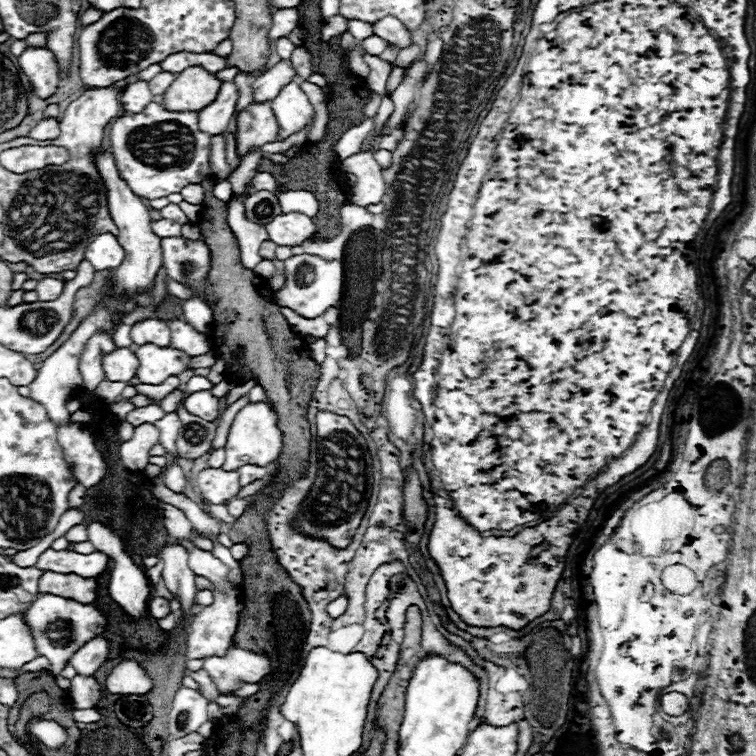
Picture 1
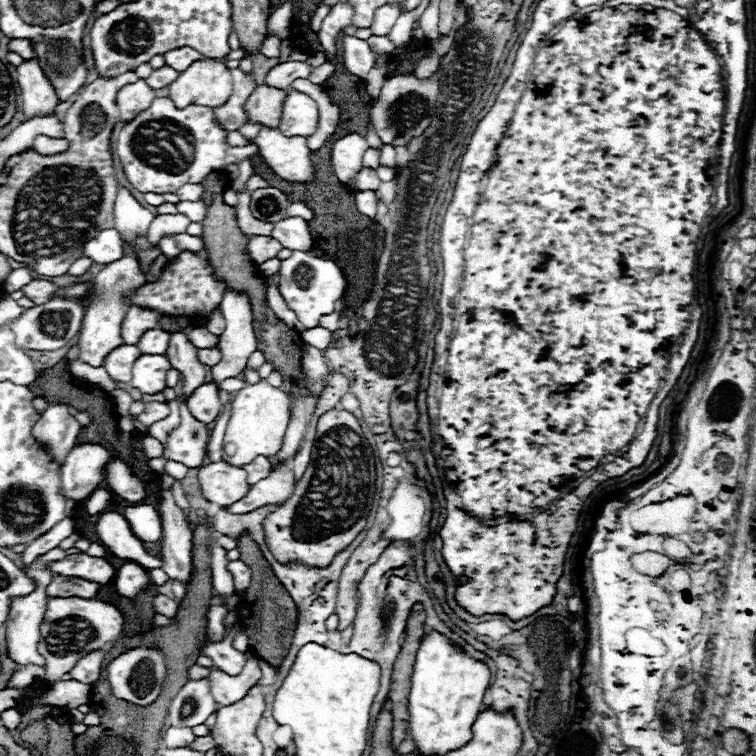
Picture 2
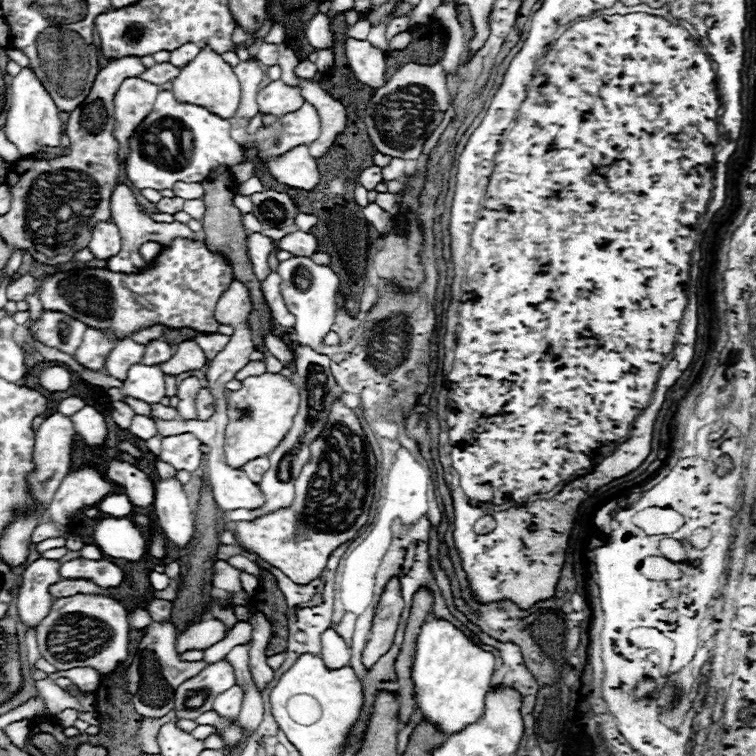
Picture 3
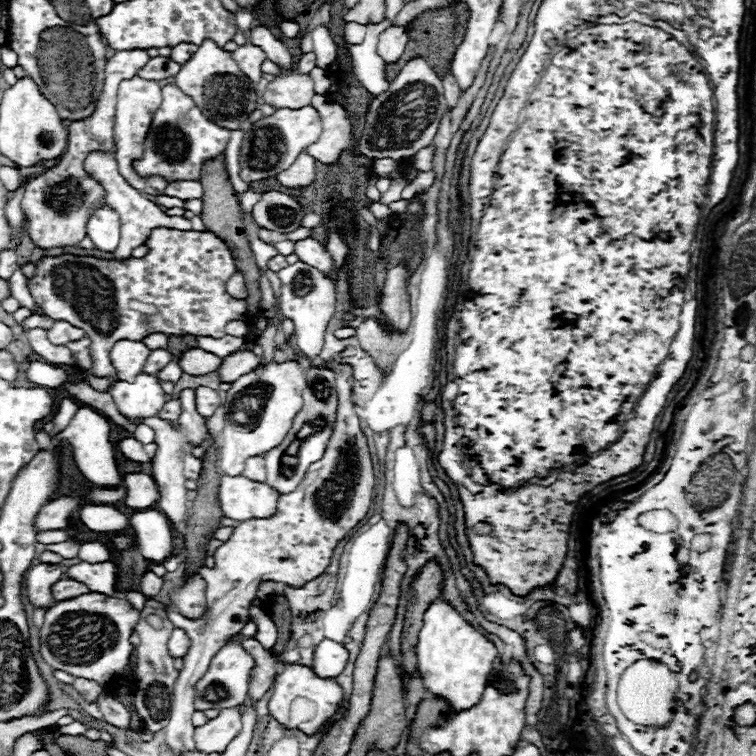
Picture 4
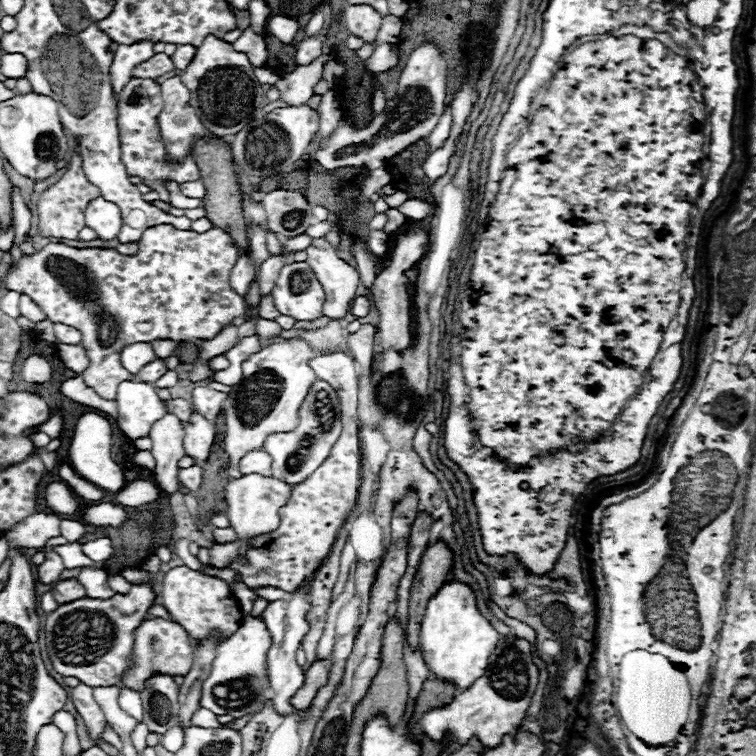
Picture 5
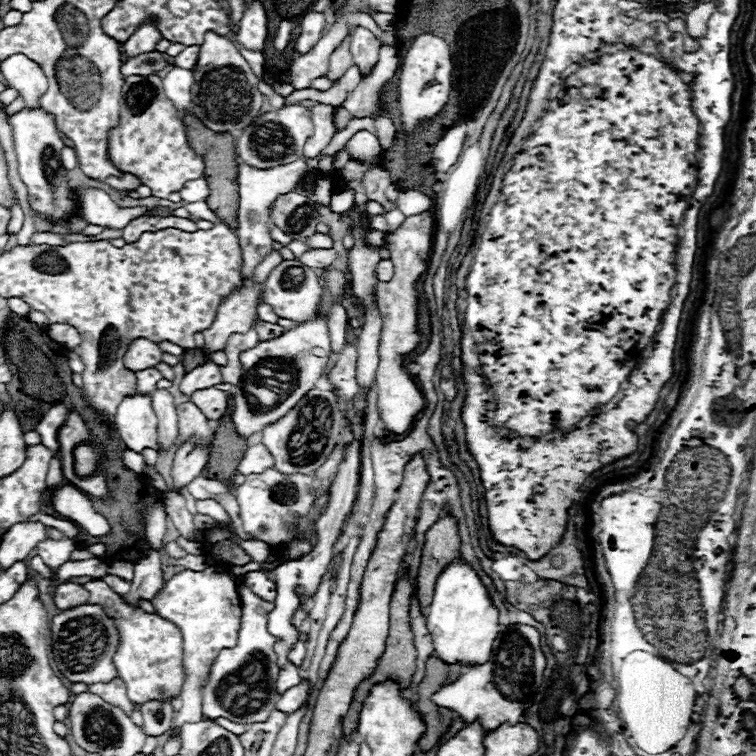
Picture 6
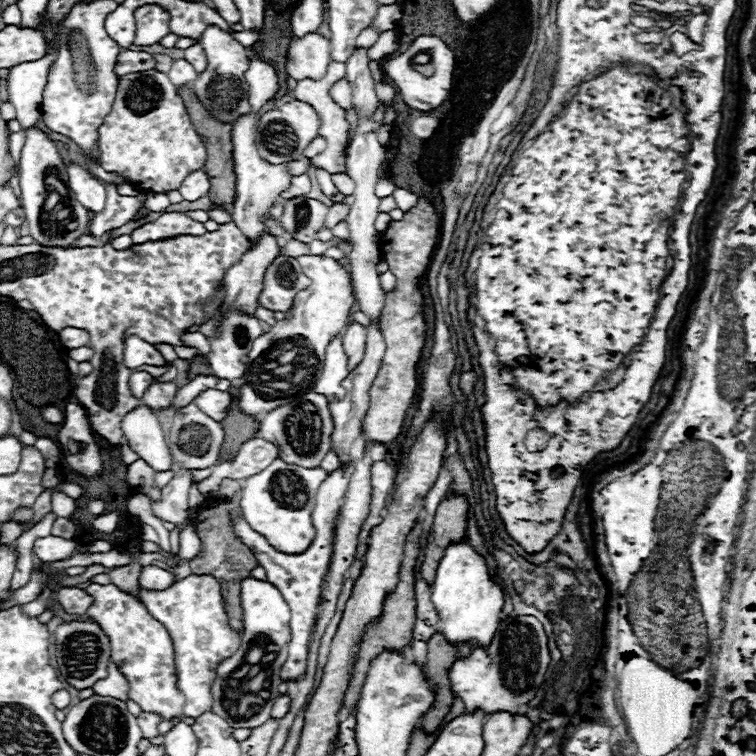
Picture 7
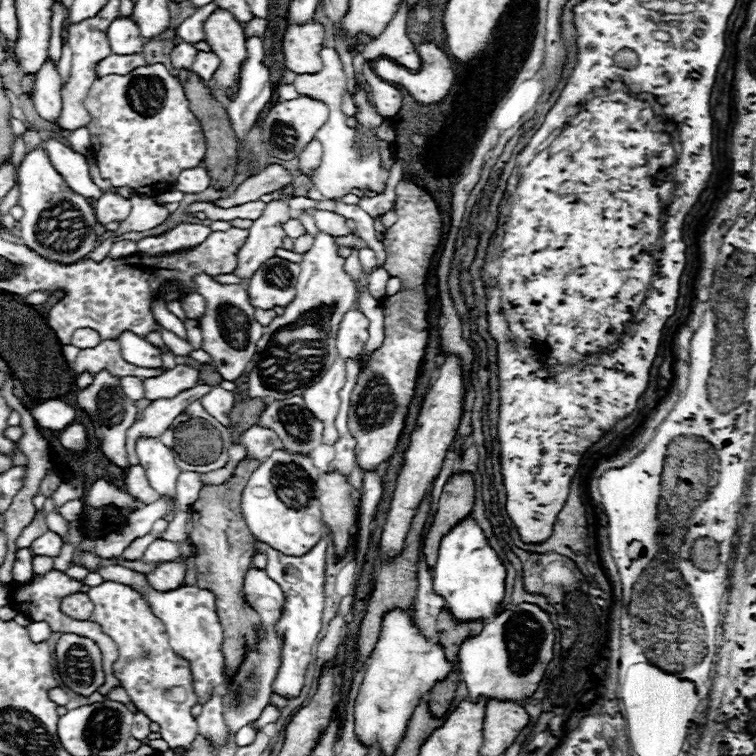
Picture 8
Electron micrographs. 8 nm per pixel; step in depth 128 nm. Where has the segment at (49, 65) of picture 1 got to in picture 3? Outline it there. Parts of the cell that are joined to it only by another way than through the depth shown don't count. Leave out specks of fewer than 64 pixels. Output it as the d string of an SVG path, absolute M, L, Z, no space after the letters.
M22 68L20 74L14 76L6 88L6 124L4 124L6 138L18 148L20 158L34 156L44 146L60 144L64 124L58 118L58 114L60 110L56 108L54 100L48 96L36 74L30 68Z

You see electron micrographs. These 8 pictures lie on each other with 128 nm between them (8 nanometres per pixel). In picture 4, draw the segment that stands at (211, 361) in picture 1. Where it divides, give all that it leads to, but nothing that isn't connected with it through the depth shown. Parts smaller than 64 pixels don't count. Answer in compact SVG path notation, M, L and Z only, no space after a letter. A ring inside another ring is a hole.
M200 336L198 338L198 348L212 352L220 358L226 358L230 354L234 354L236 350L240 350L240 346L244 344L244 338L236 338L236 336L222 336L222 338L210 338L210 336ZM144 372L136 376L134 382L124 382L124 380L116 382L110 394L118 410L132 420L158 416L158 412L162 410L166 402L164 390L158 384L158 378Z

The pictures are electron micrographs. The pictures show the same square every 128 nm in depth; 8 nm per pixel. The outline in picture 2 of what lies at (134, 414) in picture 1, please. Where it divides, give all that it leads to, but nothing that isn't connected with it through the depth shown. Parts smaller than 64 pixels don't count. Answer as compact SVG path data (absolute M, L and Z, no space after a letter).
M146 402L146 408L138 418L140 418L142 424L150 426L150 424L166 418L168 414L170 414L170 408L168 408L166 402Z

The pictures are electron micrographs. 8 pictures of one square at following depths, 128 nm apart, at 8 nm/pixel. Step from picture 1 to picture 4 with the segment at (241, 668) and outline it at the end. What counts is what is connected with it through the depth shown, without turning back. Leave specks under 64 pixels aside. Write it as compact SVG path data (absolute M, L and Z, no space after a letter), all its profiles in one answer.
M238 708L220 710L218 718L210 720L204 726L194 728L196 750L204 754L212 754L212 752L222 754L240 730L242 730L242 720Z

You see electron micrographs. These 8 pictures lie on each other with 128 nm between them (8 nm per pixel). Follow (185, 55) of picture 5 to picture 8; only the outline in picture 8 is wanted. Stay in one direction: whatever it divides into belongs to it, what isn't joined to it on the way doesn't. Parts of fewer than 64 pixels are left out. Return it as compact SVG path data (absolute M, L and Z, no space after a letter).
M198 52L196 60L192 64L192 70L202 80L210 80L218 68L220 68L220 58L214 52Z

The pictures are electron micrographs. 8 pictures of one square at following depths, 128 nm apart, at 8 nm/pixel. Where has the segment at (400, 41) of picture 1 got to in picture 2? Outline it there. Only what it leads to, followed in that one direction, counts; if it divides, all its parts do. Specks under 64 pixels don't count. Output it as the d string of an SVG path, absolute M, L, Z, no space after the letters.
M384 4L376 10L374 14L374 22L372 22L372 32L378 36L386 36L390 34L396 18L398 18L398 8L394 4Z

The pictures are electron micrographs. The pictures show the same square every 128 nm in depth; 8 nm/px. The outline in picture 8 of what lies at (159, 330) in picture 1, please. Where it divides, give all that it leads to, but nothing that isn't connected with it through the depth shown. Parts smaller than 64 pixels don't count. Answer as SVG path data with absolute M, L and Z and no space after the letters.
M136 376L120 378L120 386L122 386L122 392L126 394L126 398L130 398L132 402L144 398L144 388L142 388L142 380L140 378L136 378Z

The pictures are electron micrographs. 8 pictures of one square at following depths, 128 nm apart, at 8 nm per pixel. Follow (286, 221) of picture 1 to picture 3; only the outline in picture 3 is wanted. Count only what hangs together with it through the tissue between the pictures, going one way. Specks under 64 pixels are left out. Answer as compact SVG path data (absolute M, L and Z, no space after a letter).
M296 230L288 236L284 236L282 240L278 240L278 246L280 246L280 250L286 250L294 256L306 256L306 258L312 258L312 254L318 252L316 238L302 230Z

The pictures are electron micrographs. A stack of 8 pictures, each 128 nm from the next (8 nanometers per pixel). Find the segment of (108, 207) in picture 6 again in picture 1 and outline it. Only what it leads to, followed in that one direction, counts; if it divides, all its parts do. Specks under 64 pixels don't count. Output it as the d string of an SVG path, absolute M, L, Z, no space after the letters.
M110 232L96 236L86 252L84 258L96 268L96 270L114 270L124 260L124 248L118 244L118 238Z

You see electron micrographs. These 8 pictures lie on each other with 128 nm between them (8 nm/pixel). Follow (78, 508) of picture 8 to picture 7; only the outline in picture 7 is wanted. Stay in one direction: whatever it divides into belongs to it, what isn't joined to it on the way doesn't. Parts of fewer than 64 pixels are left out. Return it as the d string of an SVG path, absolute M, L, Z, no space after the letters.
M52 492L52 510L54 510L58 516L68 518L68 516L74 514L76 504L74 504L74 500L68 498L66 494L62 494L62 492Z

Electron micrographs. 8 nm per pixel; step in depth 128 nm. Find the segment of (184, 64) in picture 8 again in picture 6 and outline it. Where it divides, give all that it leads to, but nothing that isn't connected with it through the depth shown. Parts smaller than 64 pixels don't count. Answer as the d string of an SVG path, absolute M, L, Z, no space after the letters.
M174 66L164 78L164 94L176 104L178 112L186 112L192 108L190 88L194 84L192 70L184 70Z

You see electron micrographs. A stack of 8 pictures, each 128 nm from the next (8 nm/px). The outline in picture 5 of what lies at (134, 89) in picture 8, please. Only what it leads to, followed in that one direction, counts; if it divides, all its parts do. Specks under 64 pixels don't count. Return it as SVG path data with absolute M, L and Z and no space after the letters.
M132 78L122 92L118 94L118 128L120 128L120 148L122 148L122 164L128 168L130 176L140 176L142 182L160 194L162 202L168 202L170 194L166 190L166 182L174 180L178 184L192 182L200 178L200 170L192 156L186 156L182 162L170 162L168 152L164 150L158 114L162 110L162 94L160 84L152 78Z

